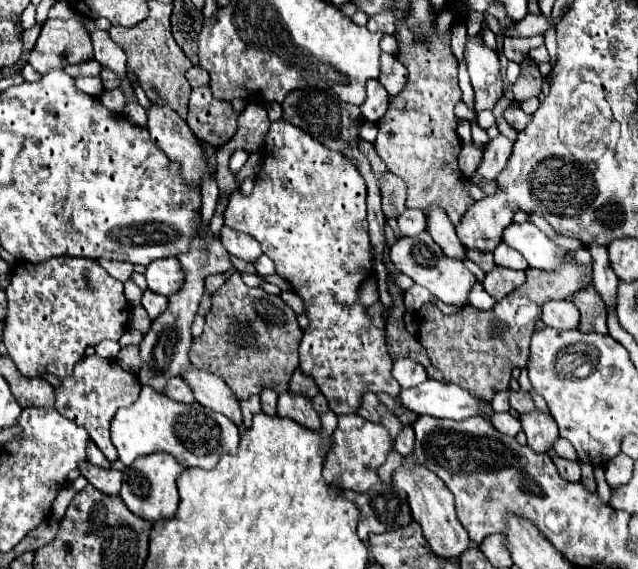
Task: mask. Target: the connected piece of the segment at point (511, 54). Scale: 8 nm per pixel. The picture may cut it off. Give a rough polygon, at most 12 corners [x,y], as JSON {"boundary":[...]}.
{"boundary":[[544,35],[504,36],[503,54],[521,63],[531,47],[544,44]]}

